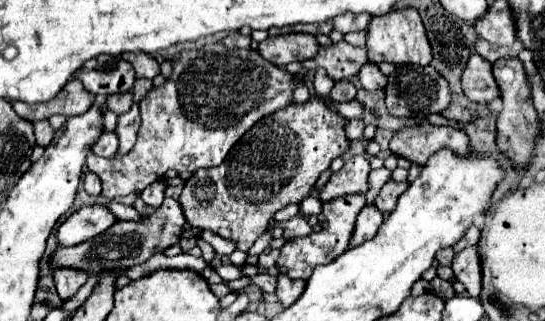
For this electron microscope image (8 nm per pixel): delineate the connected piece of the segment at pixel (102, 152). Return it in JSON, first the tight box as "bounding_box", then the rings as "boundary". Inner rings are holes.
{"bounding_box":[93,132,119,156],"boundary":[[[103,132],[101,138],[93,146],[93,152],[97,156],[113,156],[117,152],[117,148],[119,148],[119,142],[117,142],[115,132]]]}

